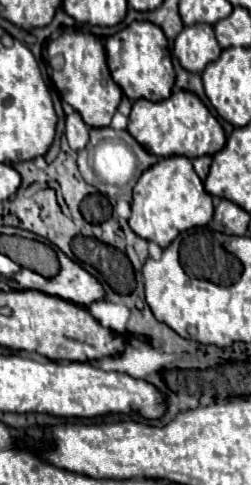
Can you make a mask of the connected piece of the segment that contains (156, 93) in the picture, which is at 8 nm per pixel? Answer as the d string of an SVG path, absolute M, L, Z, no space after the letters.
M132 22L118 34L110 36L106 40L106 56L114 82L122 88L122 92L130 100L146 98L150 102L158 102L158 100L166 100L172 94L172 86L176 78L172 56L168 50L168 40L156 24Z

